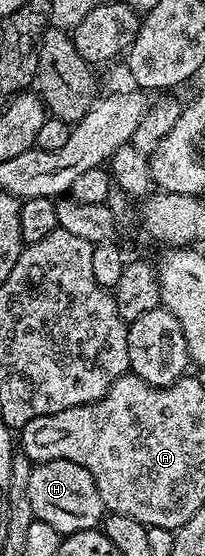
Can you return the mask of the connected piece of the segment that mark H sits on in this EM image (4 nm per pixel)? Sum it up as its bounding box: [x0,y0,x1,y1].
[29,459,105,535]

